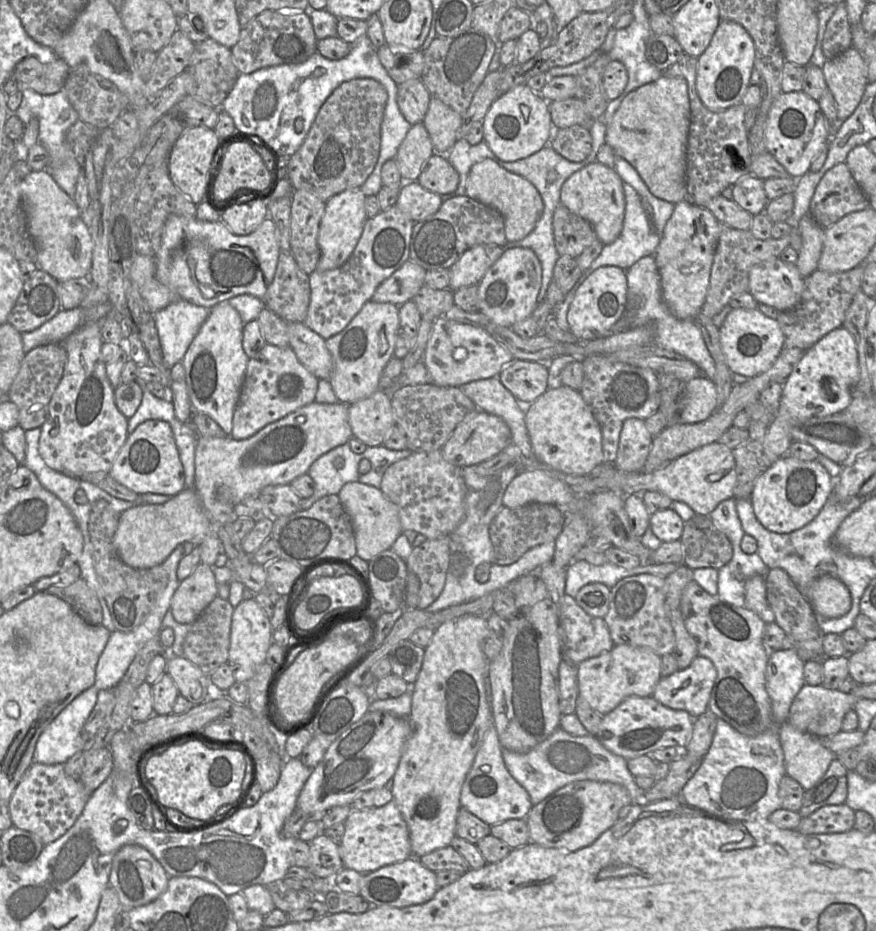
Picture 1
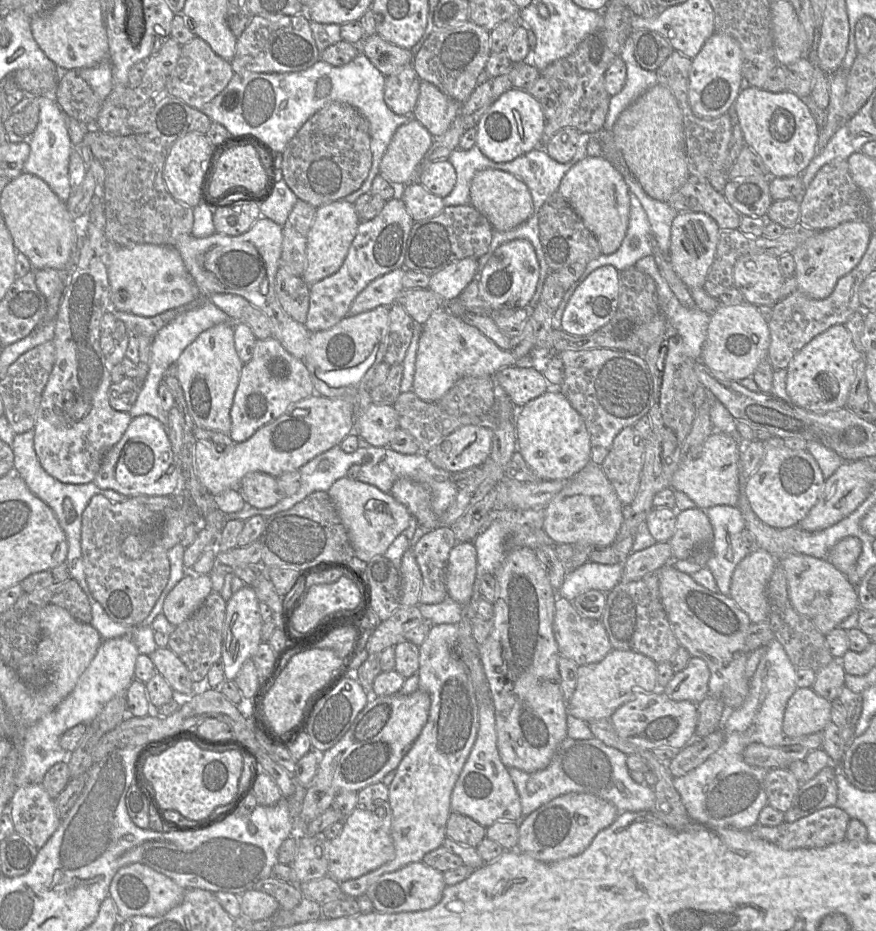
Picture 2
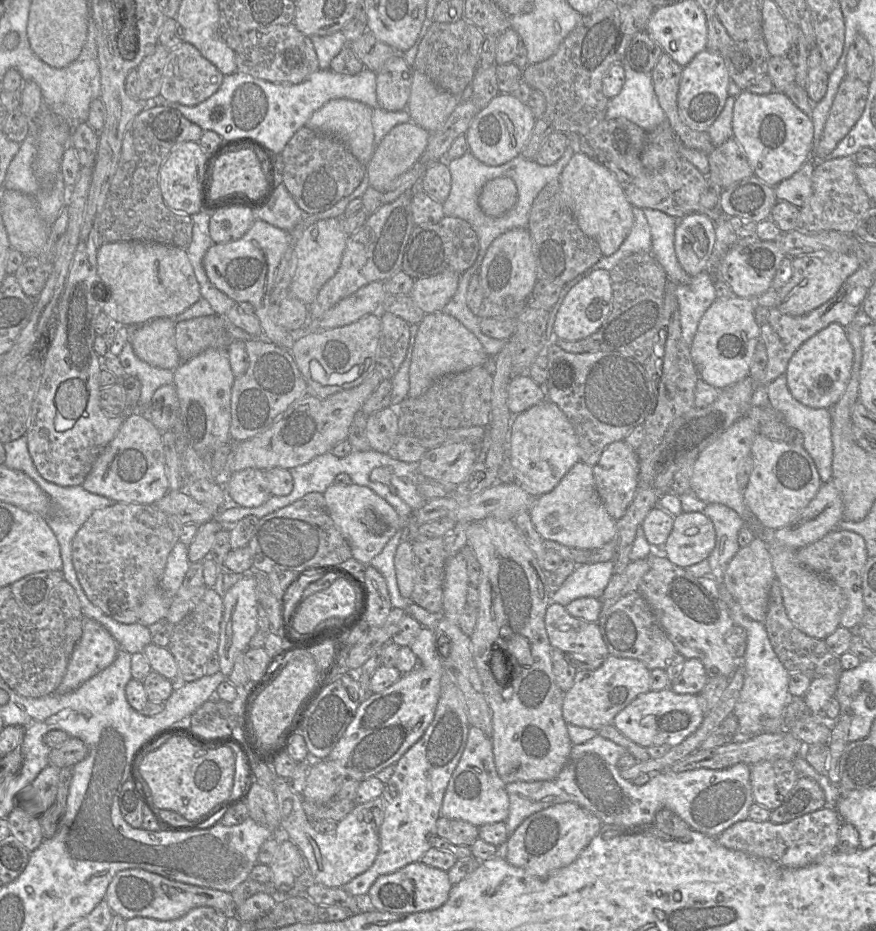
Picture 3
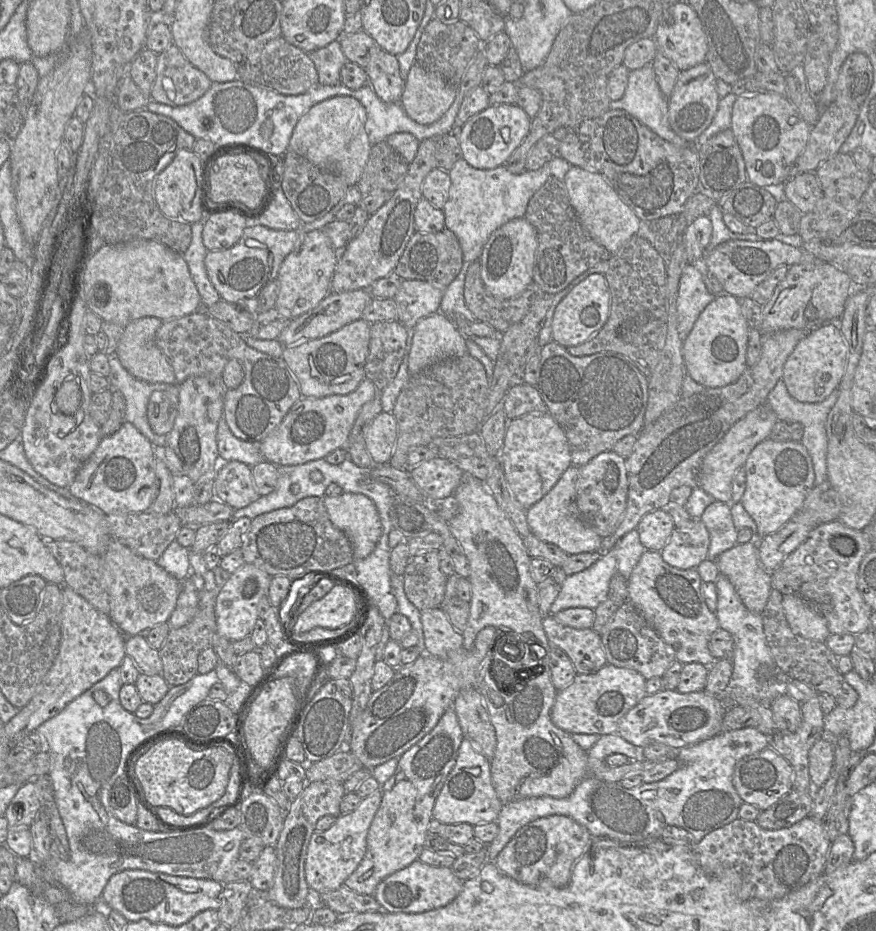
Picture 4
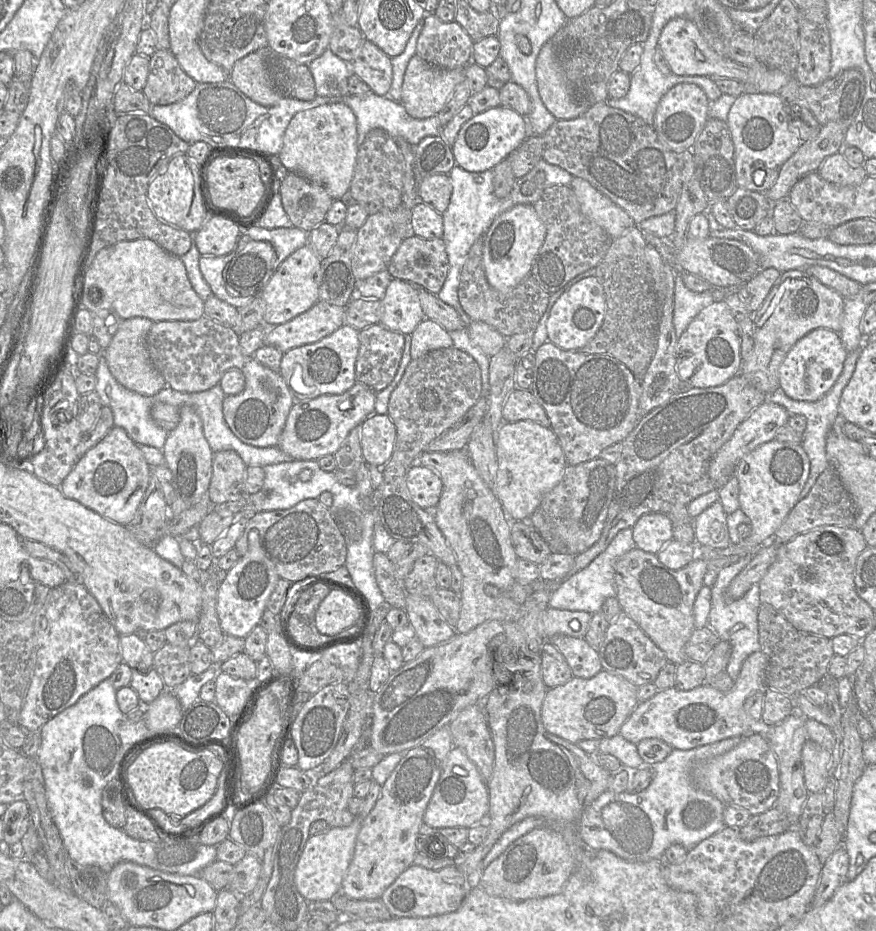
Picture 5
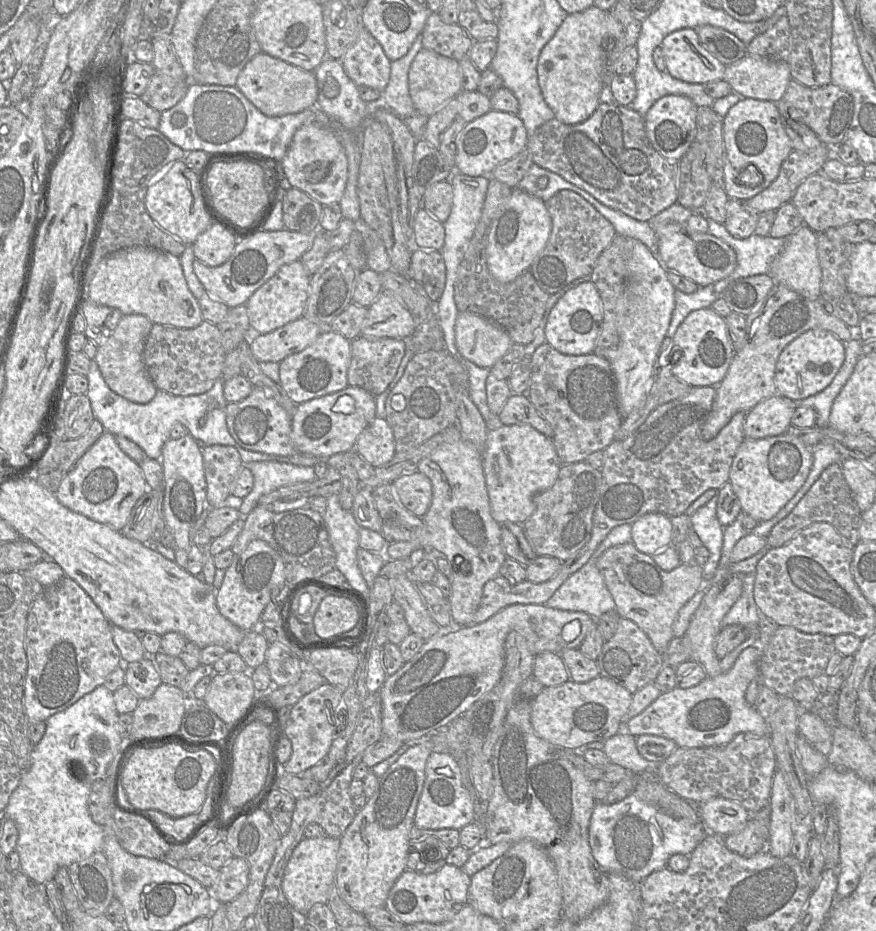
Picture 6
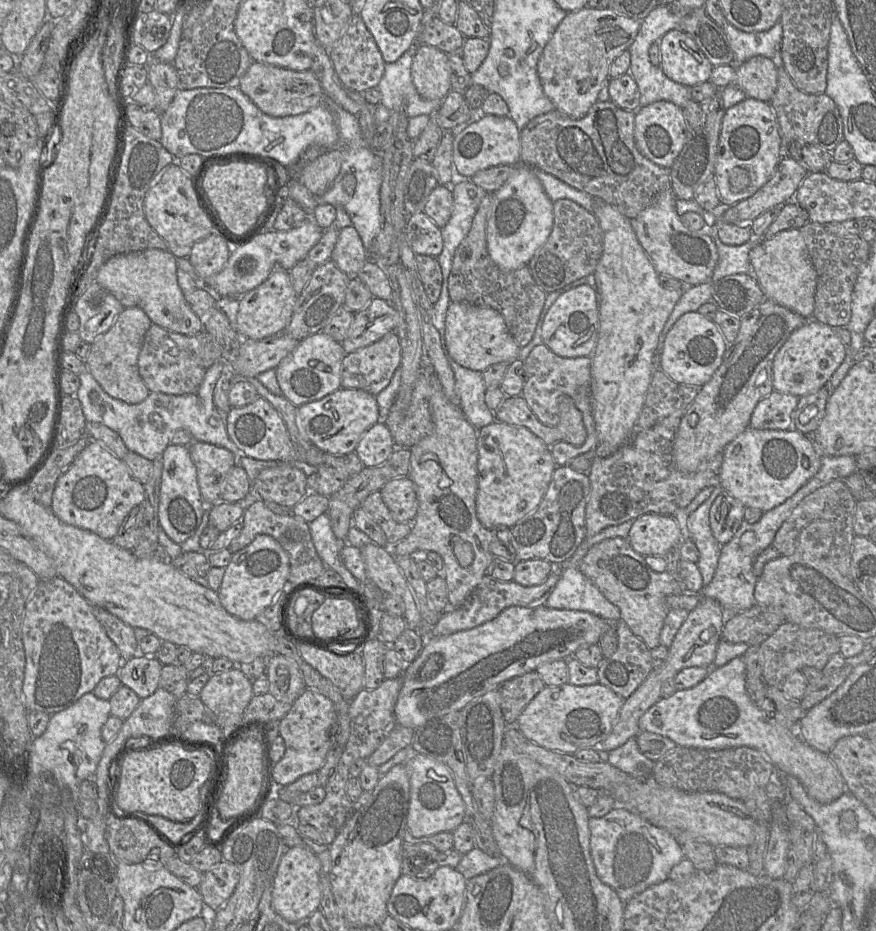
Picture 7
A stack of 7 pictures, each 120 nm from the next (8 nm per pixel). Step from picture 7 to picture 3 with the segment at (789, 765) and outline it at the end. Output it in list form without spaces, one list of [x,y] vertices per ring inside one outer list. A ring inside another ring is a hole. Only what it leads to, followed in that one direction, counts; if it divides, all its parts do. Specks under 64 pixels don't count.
[[[667,687],[640,694],[615,716],[612,724],[624,736],[642,747],[661,745],[674,747],[699,728],[704,716],[699,695],[676,694]]]

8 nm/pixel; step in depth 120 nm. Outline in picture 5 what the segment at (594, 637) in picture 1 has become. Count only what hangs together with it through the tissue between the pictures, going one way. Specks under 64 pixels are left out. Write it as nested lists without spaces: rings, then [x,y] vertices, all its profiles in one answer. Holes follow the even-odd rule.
[[[555,635],[549,640],[563,655],[573,677],[589,679],[602,670],[599,653],[583,638]]]

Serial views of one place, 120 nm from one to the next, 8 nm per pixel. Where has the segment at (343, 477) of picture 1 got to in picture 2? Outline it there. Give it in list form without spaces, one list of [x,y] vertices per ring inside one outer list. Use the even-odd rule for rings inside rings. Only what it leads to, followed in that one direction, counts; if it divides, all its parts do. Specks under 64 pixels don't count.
[[[361,443],[358,449],[354,451],[353,453],[346,453],[340,448],[340,446],[335,446],[331,448],[330,450],[316,456],[314,459],[310,460],[308,463],[306,463],[301,468],[299,468],[298,471],[300,473],[301,485],[300,485],[299,490],[294,495],[285,496],[282,500],[280,500],[274,506],[269,507],[269,508],[264,508],[264,509],[254,508],[251,505],[246,503],[246,505],[243,507],[242,510],[227,514],[227,520],[246,521],[247,519],[255,515],[269,517],[278,512],[285,511],[292,508],[296,503],[305,499],[312,492],[315,492],[315,491],[327,492],[329,488],[331,487],[331,485],[336,480],[341,479],[347,475],[347,471],[349,470],[351,466],[361,465],[362,463],[365,463],[368,465],[368,463],[371,462],[370,455],[365,455],[368,452],[368,449],[365,450],[365,448],[367,448],[366,444],[367,443]]]

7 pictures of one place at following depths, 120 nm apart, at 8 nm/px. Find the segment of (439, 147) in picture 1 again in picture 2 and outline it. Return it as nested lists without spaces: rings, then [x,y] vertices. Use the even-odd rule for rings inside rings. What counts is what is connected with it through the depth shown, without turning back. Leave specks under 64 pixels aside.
[[[420,82],[419,96],[412,117],[435,138],[450,128],[460,112],[460,103],[450,98],[430,82]]]

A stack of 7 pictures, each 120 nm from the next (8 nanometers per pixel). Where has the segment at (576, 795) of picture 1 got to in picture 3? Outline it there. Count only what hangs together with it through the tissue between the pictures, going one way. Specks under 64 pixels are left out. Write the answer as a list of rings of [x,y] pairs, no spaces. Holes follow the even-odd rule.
[[[575,803],[556,804],[525,819],[509,836],[501,855],[509,864],[524,869],[532,876],[546,877],[571,864],[598,834],[602,825],[598,817]]]

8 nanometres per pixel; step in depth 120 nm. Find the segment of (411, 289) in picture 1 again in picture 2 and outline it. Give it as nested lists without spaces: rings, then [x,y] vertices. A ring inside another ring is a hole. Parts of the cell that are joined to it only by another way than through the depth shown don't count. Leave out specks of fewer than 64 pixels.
[[[407,269],[391,271],[370,282],[352,302],[348,315],[354,316],[378,306],[391,306],[403,290],[402,279]]]

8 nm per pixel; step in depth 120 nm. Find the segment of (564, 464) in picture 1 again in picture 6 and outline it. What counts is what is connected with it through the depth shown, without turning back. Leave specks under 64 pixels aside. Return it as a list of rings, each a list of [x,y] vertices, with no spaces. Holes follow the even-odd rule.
[[[529,424],[502,425],[488,430],[482,461],[491,516],[499,524],[511,522],[522,525],[535,510],[534,497],[554,485],[562,467],[553,440]]]

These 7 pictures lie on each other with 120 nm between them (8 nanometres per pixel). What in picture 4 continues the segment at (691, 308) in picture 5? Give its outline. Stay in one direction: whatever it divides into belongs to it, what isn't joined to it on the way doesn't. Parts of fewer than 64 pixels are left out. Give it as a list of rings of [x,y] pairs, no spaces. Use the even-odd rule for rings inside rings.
[[[685,264],[676,300],[677,328],[682,341],[689,335],[700,313],[714,298],[715,295],[708,291],[700,270],[695,265]]]

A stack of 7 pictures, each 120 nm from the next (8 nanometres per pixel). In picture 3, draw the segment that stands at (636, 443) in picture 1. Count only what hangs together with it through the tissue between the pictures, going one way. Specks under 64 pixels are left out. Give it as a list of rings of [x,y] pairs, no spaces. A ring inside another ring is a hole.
[[[624,440],[609,444],[602,452],[599,461],[592,467],[594,482],[599,497],[614,519],[619,520],[626,512],[638,486],[639,458],[637,451]]]

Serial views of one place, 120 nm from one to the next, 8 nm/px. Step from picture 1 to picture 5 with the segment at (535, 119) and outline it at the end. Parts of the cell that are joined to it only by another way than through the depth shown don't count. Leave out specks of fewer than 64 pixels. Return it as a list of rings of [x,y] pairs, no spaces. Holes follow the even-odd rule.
[[[498,106],[475,114],[463,124],[452,145],[456,165],[469,172],[493,170],[528,138],[526,117],[515,110]]]

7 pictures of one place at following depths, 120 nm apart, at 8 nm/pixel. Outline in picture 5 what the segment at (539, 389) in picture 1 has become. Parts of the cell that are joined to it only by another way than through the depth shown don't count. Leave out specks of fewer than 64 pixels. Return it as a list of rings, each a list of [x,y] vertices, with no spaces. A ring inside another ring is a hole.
[[[515,388],[502,408],[503,422],[531,420],[543,427],[551,427],[550,420],[530,389]]]

